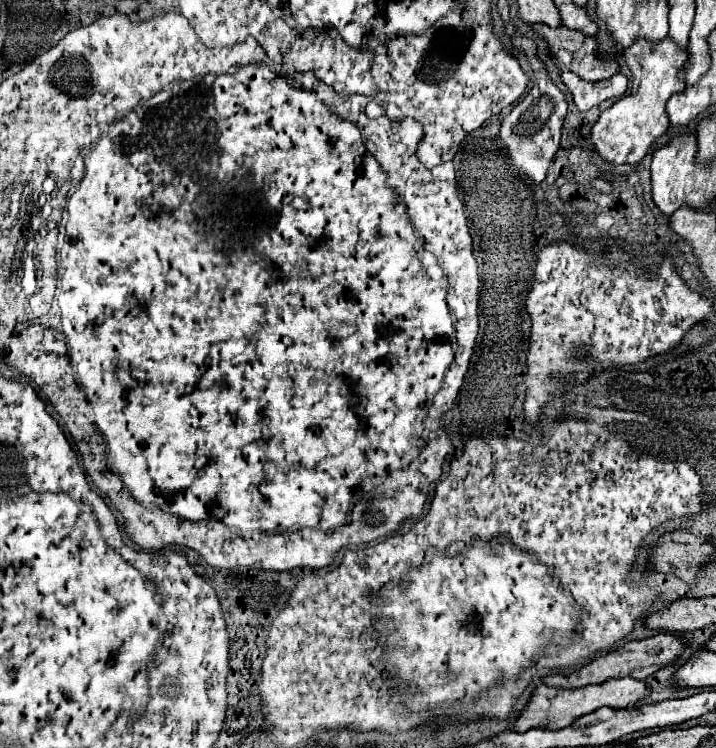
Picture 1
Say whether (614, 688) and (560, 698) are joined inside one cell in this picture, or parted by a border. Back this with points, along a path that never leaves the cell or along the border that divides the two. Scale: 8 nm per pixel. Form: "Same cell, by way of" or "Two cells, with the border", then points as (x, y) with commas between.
Same cell, by way of (568, 705)

